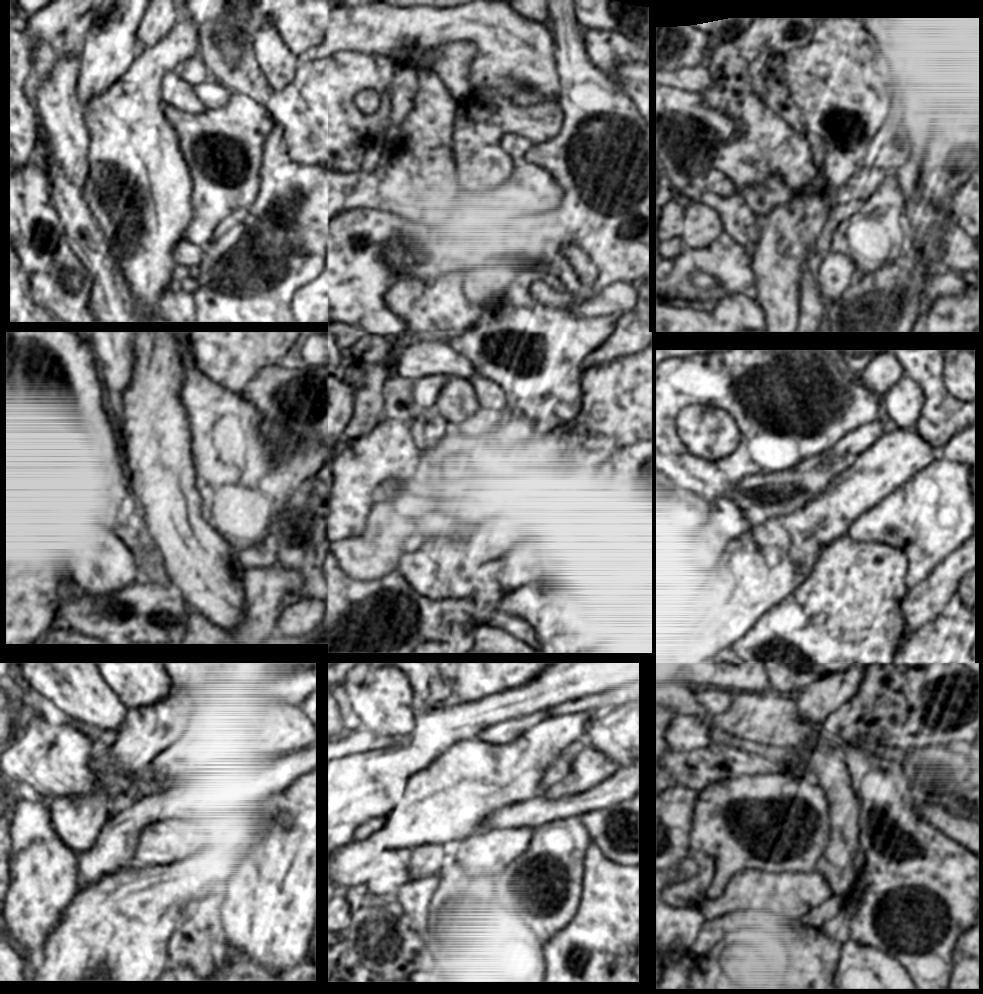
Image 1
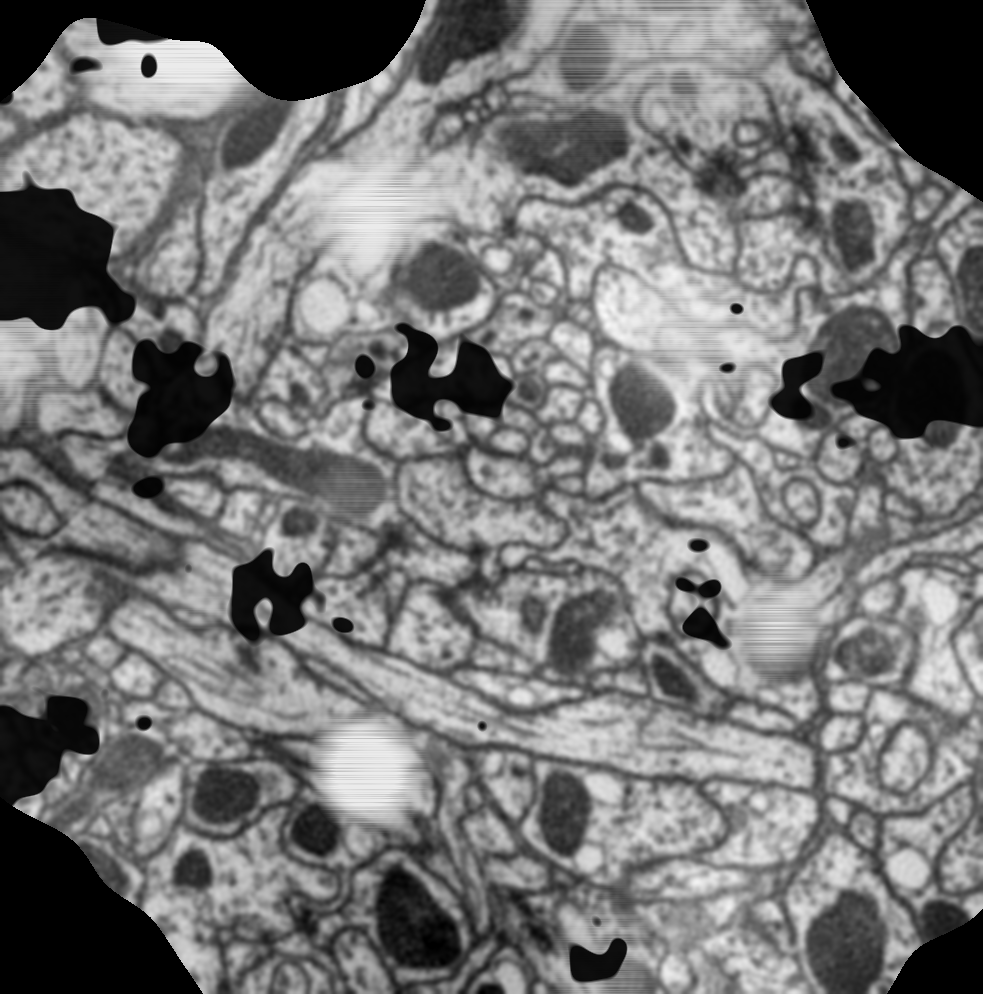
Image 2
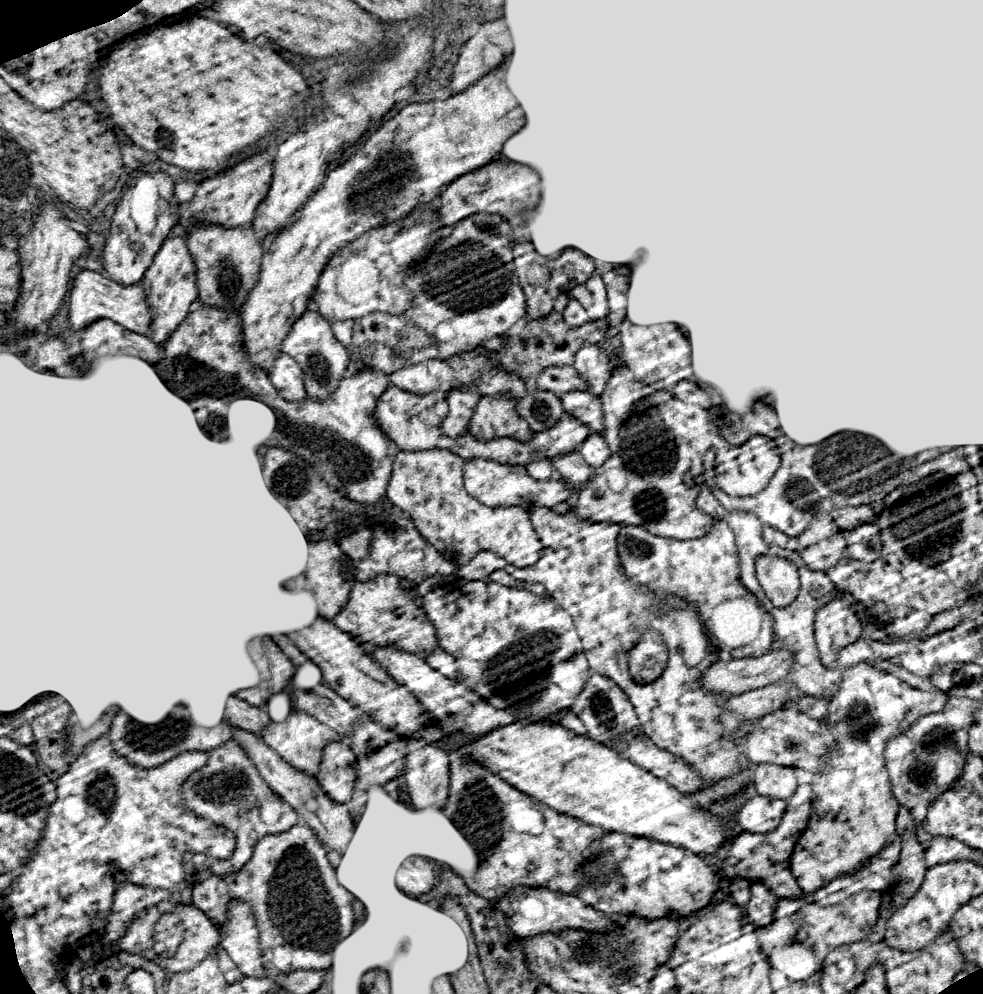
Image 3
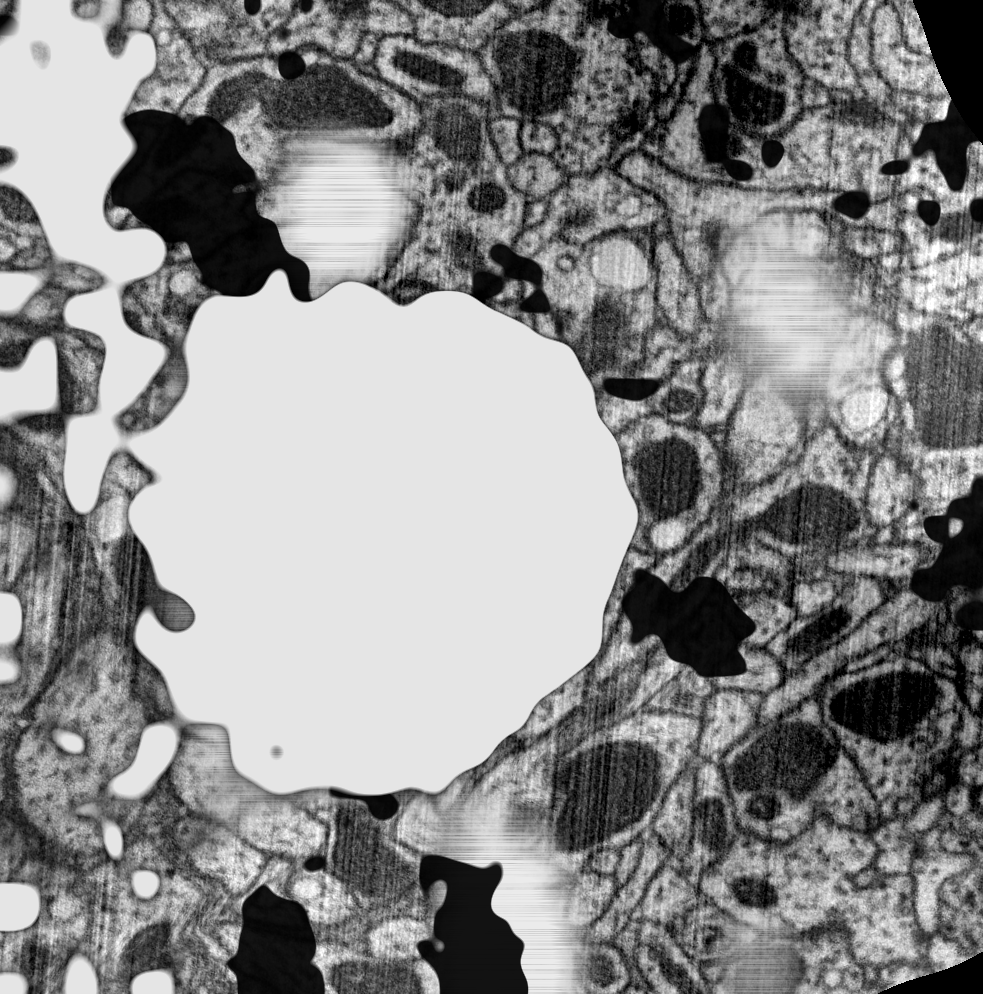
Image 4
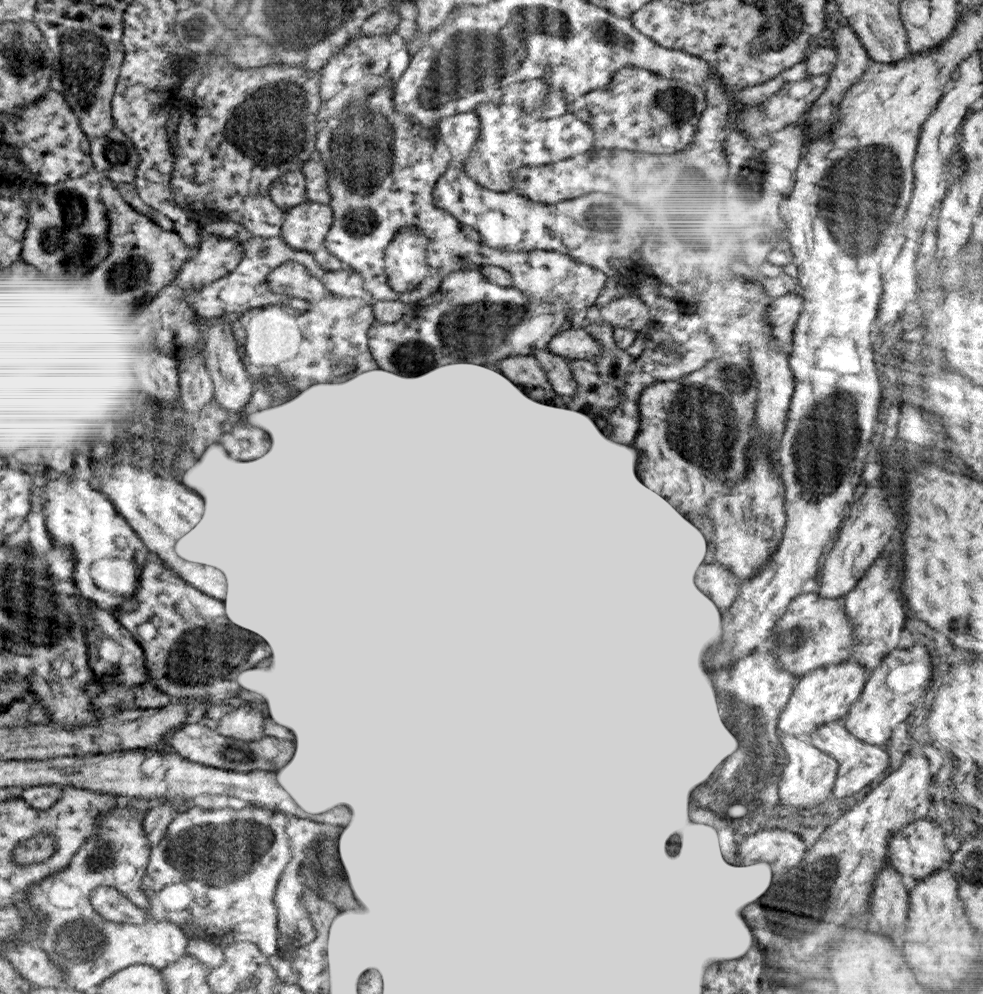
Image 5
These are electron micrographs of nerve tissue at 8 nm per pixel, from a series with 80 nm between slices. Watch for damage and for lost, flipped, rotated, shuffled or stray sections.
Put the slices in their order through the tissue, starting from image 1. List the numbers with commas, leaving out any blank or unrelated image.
1, 2, 3, 5, 4

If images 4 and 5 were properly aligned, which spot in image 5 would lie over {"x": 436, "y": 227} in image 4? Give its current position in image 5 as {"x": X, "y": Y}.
{"x": 425, "y": 229}

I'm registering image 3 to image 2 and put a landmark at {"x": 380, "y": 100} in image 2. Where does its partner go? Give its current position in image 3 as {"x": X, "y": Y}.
{"x": 489, "y": 75}

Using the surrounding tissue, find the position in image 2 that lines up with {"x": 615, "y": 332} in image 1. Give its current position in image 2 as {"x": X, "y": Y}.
{"x": 685, "y": 485}

